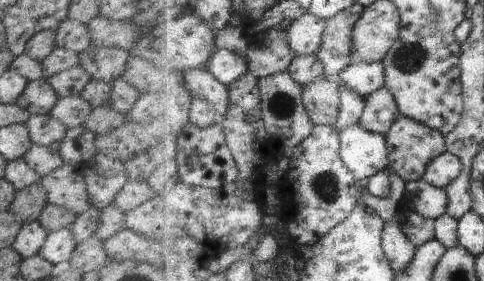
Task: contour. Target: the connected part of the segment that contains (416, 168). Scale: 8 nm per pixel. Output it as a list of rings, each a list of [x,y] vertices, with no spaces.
[[[403,114],[395,123],[391,133],[387,135],[387,140],[391,161],[389,168],[408,183],[423,180],[427,176],[431,163],[448,152],[446,135]]]

